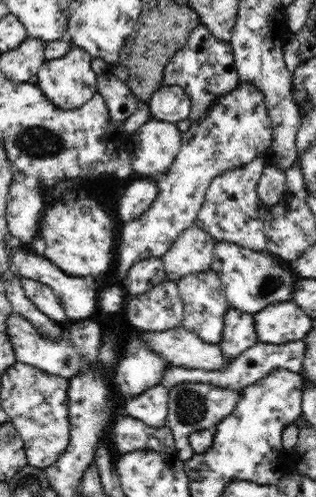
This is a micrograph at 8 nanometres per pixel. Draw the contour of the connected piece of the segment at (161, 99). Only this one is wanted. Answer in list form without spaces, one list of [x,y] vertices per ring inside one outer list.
[[[163,85],[148,100],[151,120],[178,123],[190,119],[191,103],[187,93],[177,85]]]

